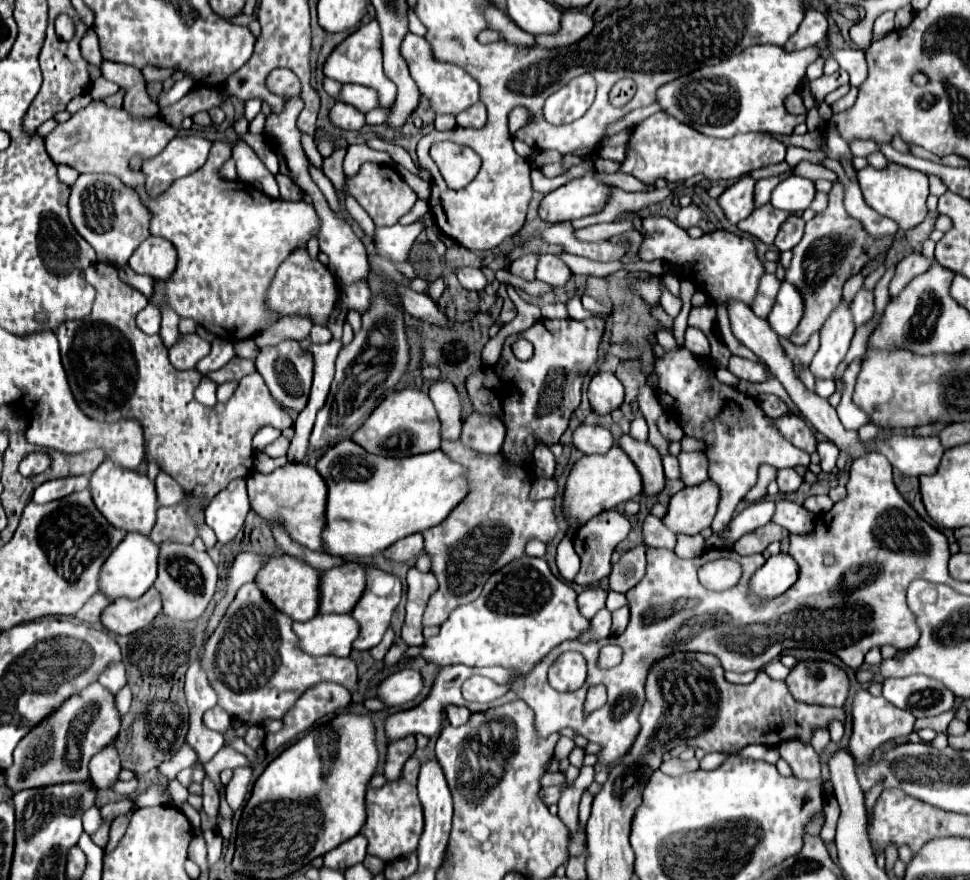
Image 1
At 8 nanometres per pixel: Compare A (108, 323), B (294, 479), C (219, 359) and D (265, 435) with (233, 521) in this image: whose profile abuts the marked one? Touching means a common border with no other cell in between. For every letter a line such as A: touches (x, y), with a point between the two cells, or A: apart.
A: touches (217, 493)
B: touches (247, 495)
C: apart
D: apart

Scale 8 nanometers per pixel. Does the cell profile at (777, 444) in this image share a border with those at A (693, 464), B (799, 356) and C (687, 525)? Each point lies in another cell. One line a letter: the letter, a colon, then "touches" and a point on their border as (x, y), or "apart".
A: touches (708, 463)
B: apart
C: touches (718, 500)

